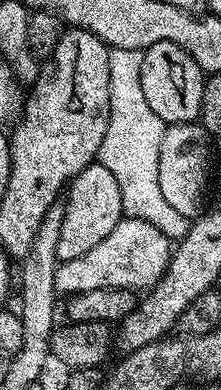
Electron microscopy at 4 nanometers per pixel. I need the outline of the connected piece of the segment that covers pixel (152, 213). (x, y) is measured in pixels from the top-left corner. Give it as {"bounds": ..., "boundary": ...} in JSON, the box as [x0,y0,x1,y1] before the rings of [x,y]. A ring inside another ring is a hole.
{"bounds":[97,50,180,237],"boundary":[[[111,50],[110,120],[98,150],[97,162],[104,164],[108,173],[116,177],[116,185],[120,185],[122,209],[129,218],[148,221],[166,236],[174,237],[179,234],[180,218],[170,210],[159,182],[161,139],[166,127],[162,119],[152,113],[148,101],[144,101],[144,89],[140,85],[141,68],[142,52]]]}

